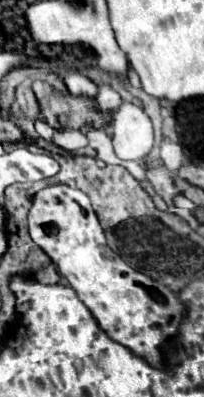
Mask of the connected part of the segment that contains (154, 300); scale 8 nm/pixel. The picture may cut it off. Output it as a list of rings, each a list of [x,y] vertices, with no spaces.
[[[65,184],[43,188],[33,196],[27,214],[33,242],[51,258],[59,274],[71,284],[79,300],[91,310],[99,326],[119,344],[153,366],[161,366],[161,344],[177,334],[185,308],[175,292],[129,268],[117,252],[107,246],[105,232],[91,208],[89,196]]]

